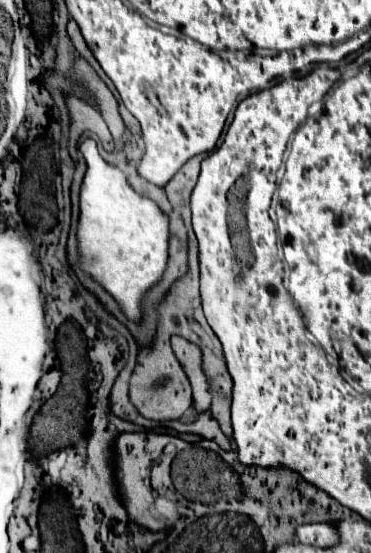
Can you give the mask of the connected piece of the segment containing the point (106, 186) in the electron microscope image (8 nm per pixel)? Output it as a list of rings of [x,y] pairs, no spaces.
[[[86,139],[80,147],[88,171],[80,189],[80,227],[78,227],[78,239],[80,239],[80,253],[82,253],[82,269],[96,277],[110,293],[112,297],[124,307],[128,319],[138,321],[140,319],[140,299],[144,291],[156,283],[166,267],[166,255],[168,255],[168,217],[156,207],[156,203],[148,197],[138,195],[126,181],[124,173],[112,165],[108,165],[100,153],[98,145],[92,139]]]

